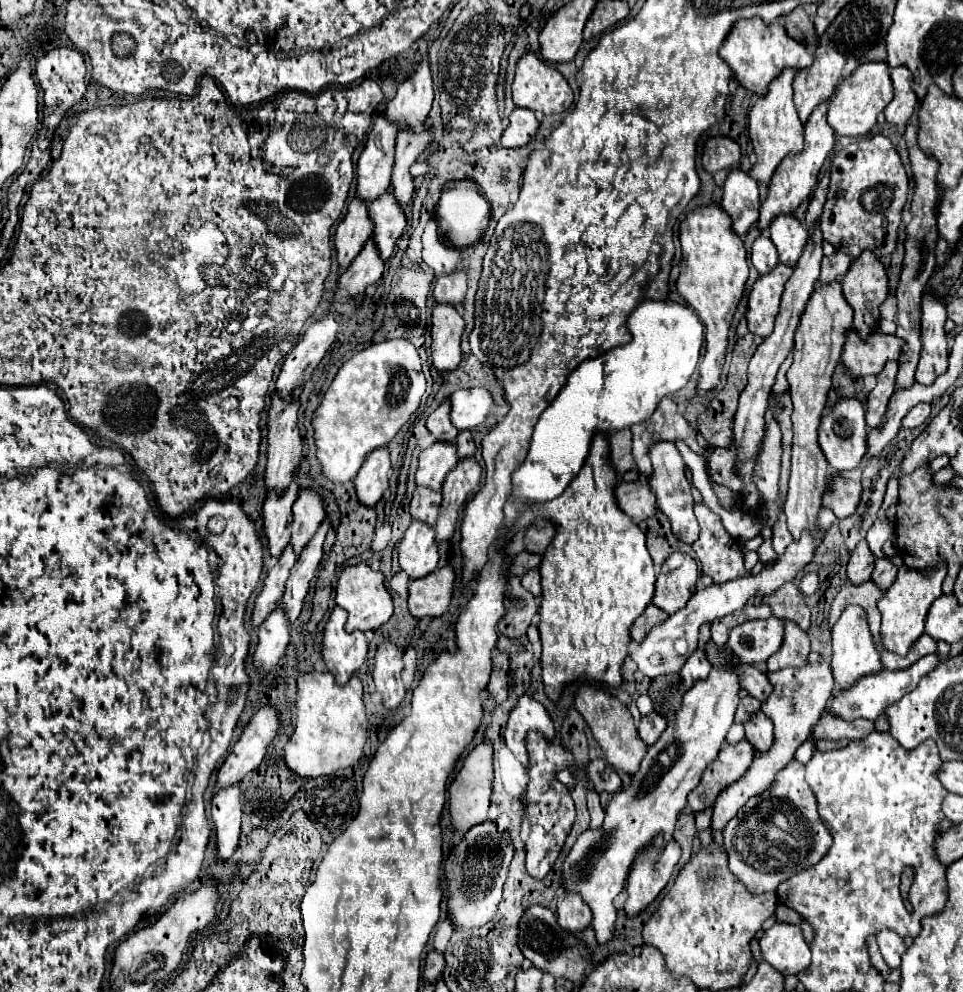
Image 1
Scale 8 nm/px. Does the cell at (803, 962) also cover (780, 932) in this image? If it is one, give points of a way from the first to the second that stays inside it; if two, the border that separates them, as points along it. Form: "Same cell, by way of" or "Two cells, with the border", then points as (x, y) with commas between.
Same cell, by way of (792, 950)

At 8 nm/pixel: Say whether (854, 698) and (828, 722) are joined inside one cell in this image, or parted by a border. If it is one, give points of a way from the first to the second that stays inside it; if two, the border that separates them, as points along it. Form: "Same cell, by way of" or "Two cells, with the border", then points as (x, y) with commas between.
Two cells, with the border (828, 708), (830, 710), (834, 710), (834, 712), (837, 712), (841, 717), (846, 718), (846, 720), (855, 720), (863, 718), (874, 722)

